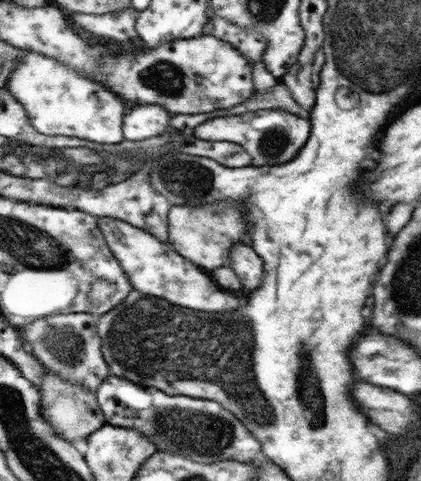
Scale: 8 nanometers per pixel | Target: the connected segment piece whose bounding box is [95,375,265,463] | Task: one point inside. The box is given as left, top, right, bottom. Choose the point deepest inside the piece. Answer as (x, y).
(202, 429)

